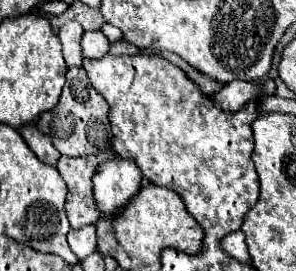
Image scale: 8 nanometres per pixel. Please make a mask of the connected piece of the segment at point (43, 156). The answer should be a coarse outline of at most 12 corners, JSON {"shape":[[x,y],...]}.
{"shape":[[35,124],[21,128],[21,136],[37,158],[57,164],[61,154]]}

